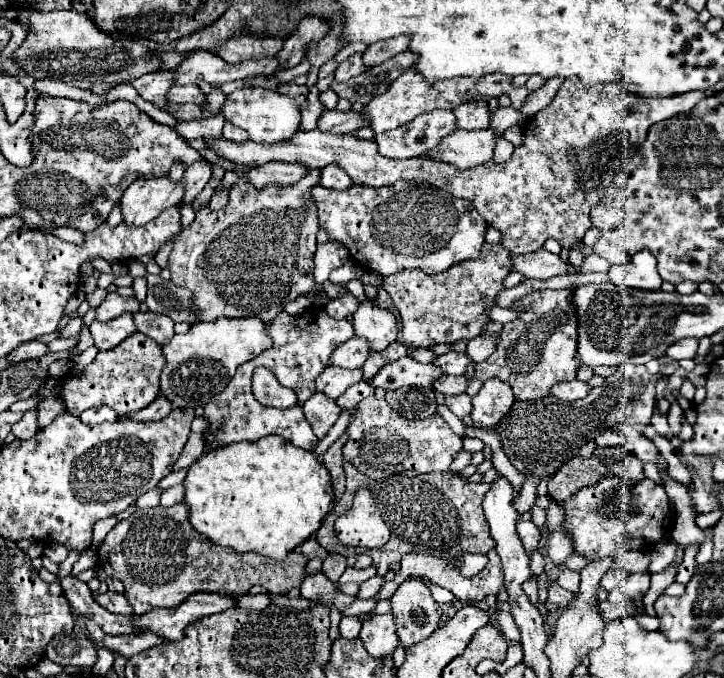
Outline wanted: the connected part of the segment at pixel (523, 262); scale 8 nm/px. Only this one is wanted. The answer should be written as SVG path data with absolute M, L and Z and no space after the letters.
M545 249L511 257L511 271L517 271L523 277L531 279L549 279L553 275L563 275L567 267L569 263L565 263L559 255L553 255Z

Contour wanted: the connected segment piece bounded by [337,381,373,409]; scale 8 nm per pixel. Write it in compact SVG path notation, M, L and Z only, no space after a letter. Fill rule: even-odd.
M359 381L359 383L351 385L351 387L337 399L337 405L339 405L341 409L355 409L357 403L359 403L361 399L369 397L369 395L373 395L373 389L371 389L365 381Z

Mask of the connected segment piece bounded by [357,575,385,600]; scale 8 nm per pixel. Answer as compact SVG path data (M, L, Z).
M376 575L360 585L357 597L367 600L374 597L385 582L384 577Z

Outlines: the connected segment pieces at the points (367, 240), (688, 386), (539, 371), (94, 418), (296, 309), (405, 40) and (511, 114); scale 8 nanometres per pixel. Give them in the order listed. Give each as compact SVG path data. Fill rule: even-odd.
M397 181L395 185L387 187L365 187L365 185L351 185L345 191L333 191L317 185L313 189L313 199L321 213L321 227L327 229L333 241L343 243L353 261L359 265L367 265L367 269L379 273L381 277L389 277L403 269L421 269L427 275L441 273L455 263L477 259L481 253L481 245L485 243L487 223L475 211L475 207L465 199L455 199L453 195L427 185L427 183L405 183Z
M685 379L683 385L681 385L681 389L679 389L679 401L681 401L679 405L681 405L683 411L687 411L693 405L691 403L693 401L693 395L695 395L695 387L693 387L693 383L689 379Z
M571 289L533 291L511 305L513 309L523 309L523 313L515 321L503 325L495 351L483 363L477 365L475 377L467 387L467 395L475 395L475 391L487 379L497 377L509 383L515 397L521 401L543 399L545 395L549 395L549 389L555 383L575 379L581 363L575 359L577 311L573 311L573 305L569 303L569 291ZM531 319L537 319L539 323L531 325Z
M91 407L79 415L79 419L87 425L101 423L101 421L115 421L119 415L111 407Z
M305 295L299 296L295 301L285 304L284 310L293 316L302 315L309 307L311 302Z
M409 35L377 41L377 43L367 47L367 51L363 53L363 61L367 67L375 67L375 65L381 65L383 61L387 61L387 59L391 59L397 53L403 53L407 49L409 49Z
M505 107L505 109L495 109L489 113L489 129L495 129L499 135L519 123L525 123L527 119L521 117L519 111L515 111L513 107Z

